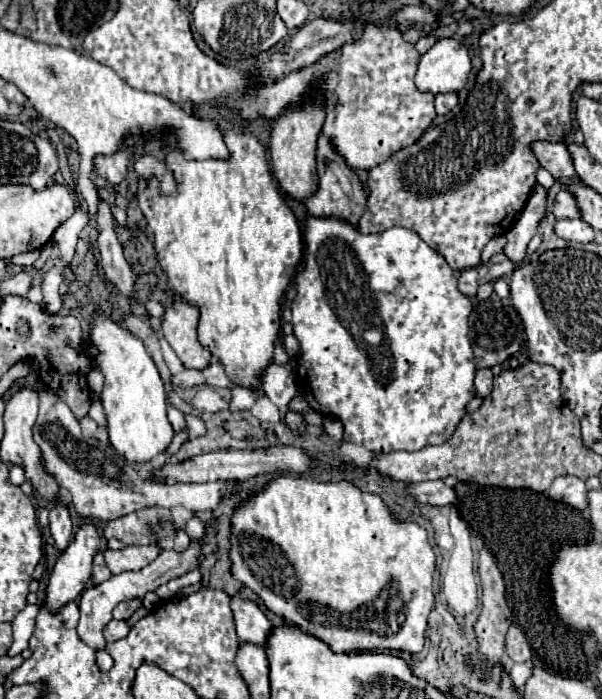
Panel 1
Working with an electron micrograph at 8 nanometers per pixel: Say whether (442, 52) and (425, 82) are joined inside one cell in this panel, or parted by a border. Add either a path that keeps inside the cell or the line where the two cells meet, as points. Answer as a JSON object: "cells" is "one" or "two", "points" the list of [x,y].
{"cells":"one","points":[[444,61]]}

